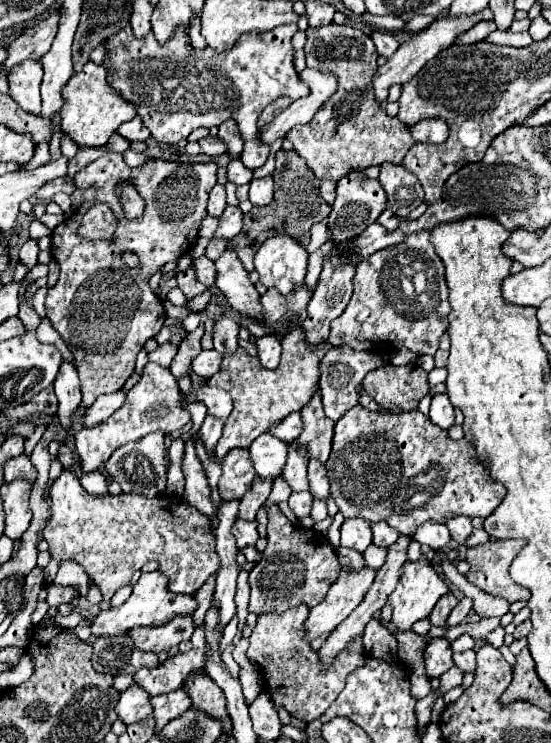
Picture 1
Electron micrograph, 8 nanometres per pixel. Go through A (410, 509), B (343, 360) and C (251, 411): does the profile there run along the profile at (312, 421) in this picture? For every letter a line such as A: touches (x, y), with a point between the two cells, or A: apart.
A: touches (332, 442)
B: touches (323, 408)
C: touches (310, 401)

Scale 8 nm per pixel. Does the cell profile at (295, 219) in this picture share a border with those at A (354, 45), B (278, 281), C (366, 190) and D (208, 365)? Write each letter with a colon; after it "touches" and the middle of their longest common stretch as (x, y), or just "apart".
A: touches (307, 164)
B: touches (273, 236)
C: touches (329, 212)
D: apart

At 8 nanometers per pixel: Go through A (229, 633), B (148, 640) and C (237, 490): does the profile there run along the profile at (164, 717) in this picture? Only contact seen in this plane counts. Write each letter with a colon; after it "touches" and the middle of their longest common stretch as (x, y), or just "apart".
A: apart
B: apart
C: apart

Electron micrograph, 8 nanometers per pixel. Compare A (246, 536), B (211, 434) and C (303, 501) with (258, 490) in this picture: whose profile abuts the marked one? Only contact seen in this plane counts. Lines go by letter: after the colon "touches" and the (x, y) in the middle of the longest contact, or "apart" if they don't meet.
A: touches (246, 520)
B: apart
C: apart

